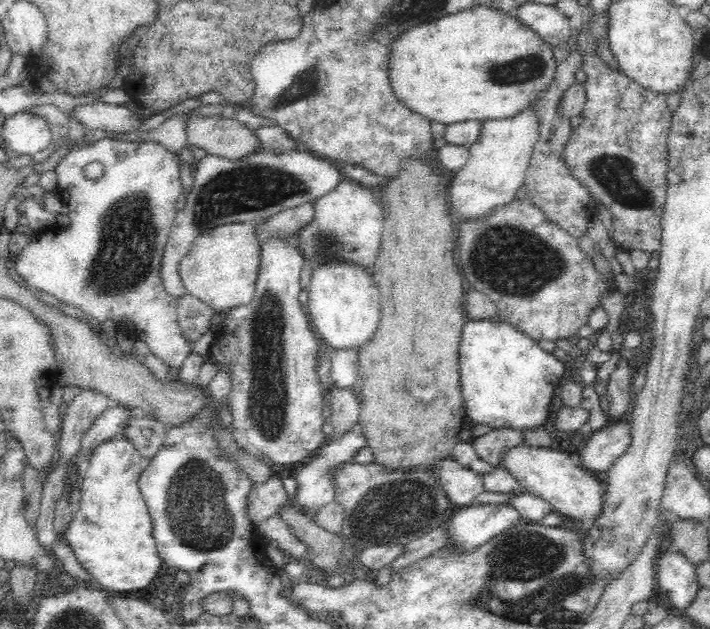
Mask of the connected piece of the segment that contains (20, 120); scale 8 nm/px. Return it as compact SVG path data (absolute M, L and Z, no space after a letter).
M31 110L5 116L2 123L3 147L12 155L30 155L44 151L51 144L47 119Z

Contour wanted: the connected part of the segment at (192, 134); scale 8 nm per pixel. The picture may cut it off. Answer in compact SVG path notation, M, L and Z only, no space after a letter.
M221 115L192 118L183 140L190 148L202 148L208 155L217 155L230 161L249 158L259 151L268 150L258 139L256 131L238 120L226 119Z

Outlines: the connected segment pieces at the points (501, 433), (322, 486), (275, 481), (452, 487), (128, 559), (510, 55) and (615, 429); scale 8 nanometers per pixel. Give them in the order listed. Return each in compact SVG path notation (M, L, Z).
M512 428L490 429L488 434L472 441L477 456L495 466L502 463L508 450L522 446L522 444L525 444L524 434Z
M359 422L350 428L350 430L344 431L341 435L334 436L334 438L329 437L321 445L318 452L303 462L300 470L296 470L294 478L297 484L297 492L293 498L293 502L298 503L300 507L307 511L310 509L317 510L318 507L334 501L336 488L336 481L333 478L334 474L344 464L353 462L352 458L360 452L360 448L367 446L367 442L366 433Z
M274 476L266 480L266 484L253 484L246 504L250 522L258 526L267 516L276 514L278 506L287 499L288 492L284 490L282 477Z
M452 452L444 454L434 472L456 509L474 504L474 499L485 490L484 477L456 462Z
M122 436L98 445L90 456L86 474L82 478L79 510L72 518L72 524L64 537L70 541L78 561L97 581L101 589L108 592L142 591L148 588L162 570L162 560L153 535L152 513L140 492L139 477L147 468L149 459L142 458L132 443Z
M473 4L436 20L420 22L404 32L393 48L390 78L394 80L394 91L410 108L446 126L466 120L484 122L518 116L546 93L559 64L554 58L552 43L538 35L530 25L522 23L515 12L485 4Z
M632 421L612 422L604 429L594 431L576 461L590 471L604 475L606 471L632 446Z

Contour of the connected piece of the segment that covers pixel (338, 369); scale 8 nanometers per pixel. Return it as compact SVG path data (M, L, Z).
M344 347L329 350L332 379L336 387L352 387L359 375L359 349Z

